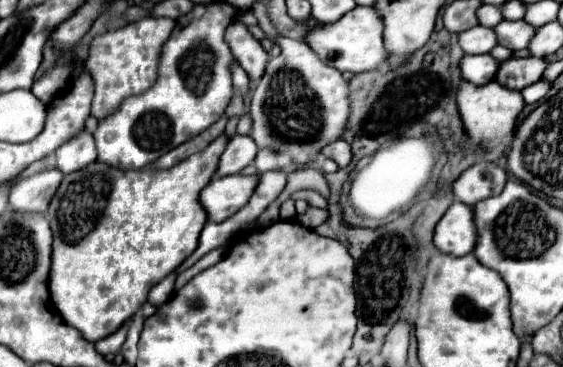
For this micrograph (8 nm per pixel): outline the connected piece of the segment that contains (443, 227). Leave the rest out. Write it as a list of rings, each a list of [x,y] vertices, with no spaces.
[[[456,201],[440,219],[434,231],[434,245],[448,255],[462,257],[476,245],[476,223],[472,207]]]

